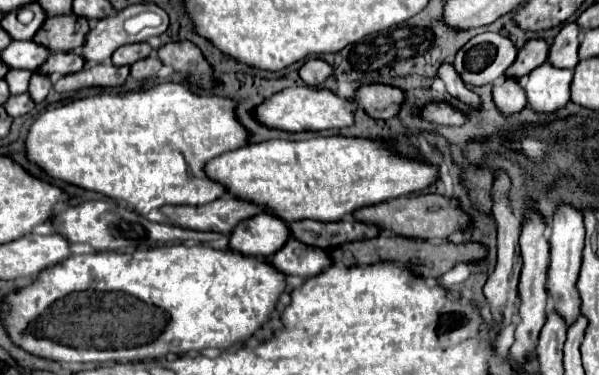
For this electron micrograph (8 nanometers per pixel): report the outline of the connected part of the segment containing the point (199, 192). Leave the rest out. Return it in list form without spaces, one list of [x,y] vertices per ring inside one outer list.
[[[163,83],[147,91],[127,95],[95,95],[45,111],[29,129],[25,157],[47,177],[101,193],[115,203],[125,203],[139,215],[163,205],[205,205],[225,193],[219,183],[207,179],[203,167],[213,157],[245,145],[247,131],[235,117],[235,101],[197,93],[183,83]]]

